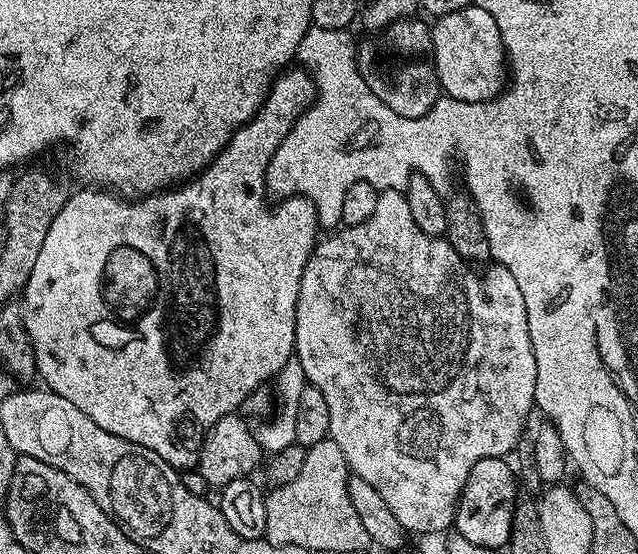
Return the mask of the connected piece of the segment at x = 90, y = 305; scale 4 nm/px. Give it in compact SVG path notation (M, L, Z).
M298 65L292 66L275 78L261 109L223 146L223 152L211 162L210 167L182 185L132 199L120 197L106 189L86 189L87 191L79 191L76 195L75 192L68 194L61 213L53 217L53 225L49 225L49 233L45 233L41 254L37 256L33 273L29 273L29 281L21 292L24 327L35 350L38 378L47 382L44 383L46 390L77 405L77 409L81 409L85 417L90 417L94 423L101 425L105 433L125 437L125 441L133 441L157 453L157 457L161 457L170 467L191 469L198 464L199 450L203 448L204 429L209 429L221 417L238 412L246 399L259 387L270 384L285 361L295 354L297 293L305 265L321 235L319 214L315 211L313 201L301 195L280 198L270 207L267 204L267 170L273 153L293 129L299 116L314 103L316 94L310 71Z

